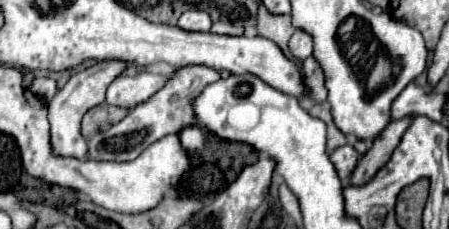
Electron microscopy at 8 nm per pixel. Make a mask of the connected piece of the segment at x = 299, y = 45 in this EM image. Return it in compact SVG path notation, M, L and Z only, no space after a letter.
M295 30L289 40L289 48L297 60L305 60L313 54L313 38L305 30Z

